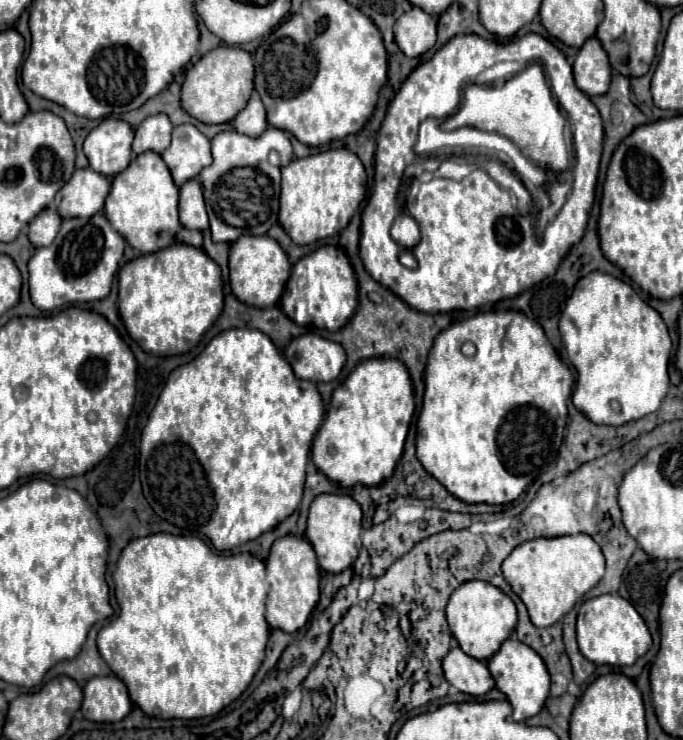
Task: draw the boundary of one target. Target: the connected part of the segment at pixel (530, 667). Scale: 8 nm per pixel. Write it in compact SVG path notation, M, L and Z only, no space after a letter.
M506 639L500 651L488 659L488 669L496 681L496 687L506 695L508 703L514 709L512 713L514 721L524 721L528 717L534 717L542 709L544 701L548 699L550 677L544 661L528 645L520 643L518 639Z

